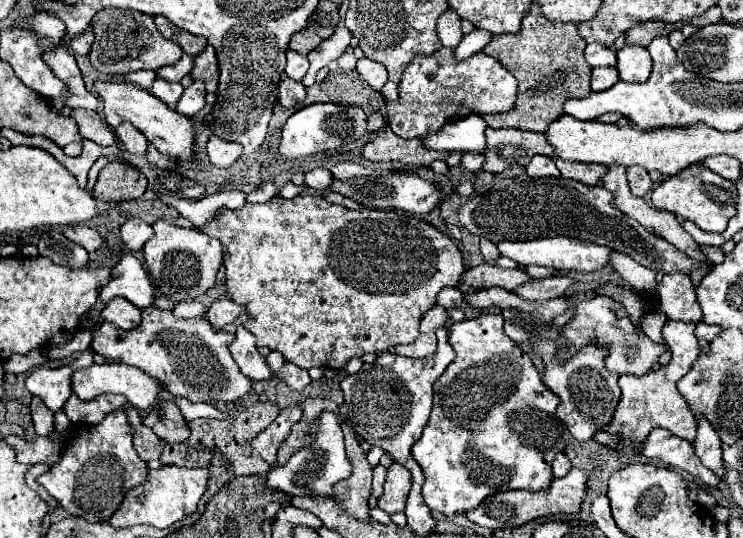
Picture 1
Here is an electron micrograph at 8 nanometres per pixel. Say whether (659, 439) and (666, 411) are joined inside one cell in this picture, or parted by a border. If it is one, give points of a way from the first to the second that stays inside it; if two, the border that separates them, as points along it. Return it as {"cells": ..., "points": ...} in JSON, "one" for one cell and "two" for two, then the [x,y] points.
{"cells":"two","points":[[641,452],[651,431],[658,428],[666,429],[673,433],[673,435],[686,439],[689,443],[693,444]]}

